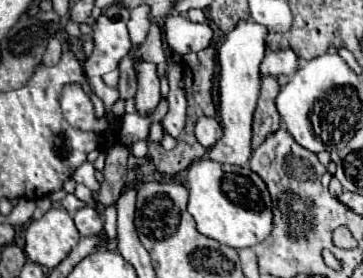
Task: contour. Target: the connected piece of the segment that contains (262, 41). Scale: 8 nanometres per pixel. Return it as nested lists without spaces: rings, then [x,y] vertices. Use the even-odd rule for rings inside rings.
[[[240,19],[238,25],[226,35],[222,47],[218,49],[220,63],[220,121],[224,129],[224,137],[208,151],[208,157],[218,163],[246,165],[252,147],[252,115],[256,109],[256,101],[260,95],[260,63],[266,53],[266,37],[268,29],[254,19]]]

